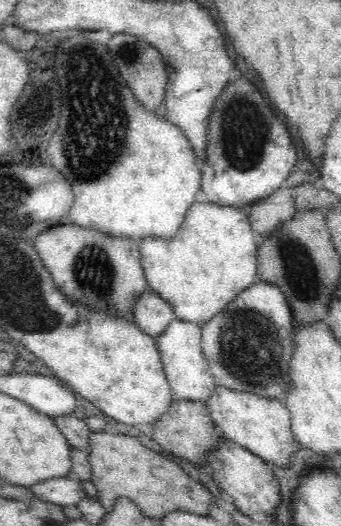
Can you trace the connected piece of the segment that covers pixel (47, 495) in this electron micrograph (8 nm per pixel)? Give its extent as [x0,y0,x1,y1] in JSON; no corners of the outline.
[29,477,87,507]

